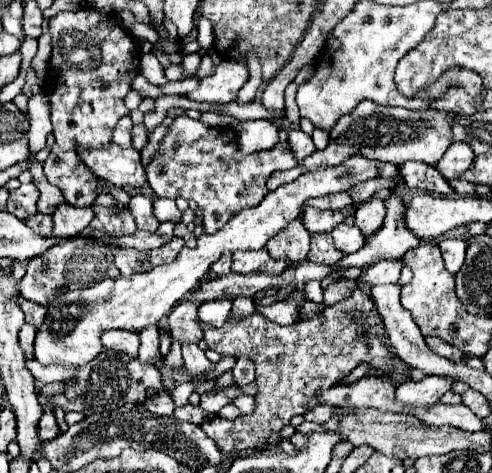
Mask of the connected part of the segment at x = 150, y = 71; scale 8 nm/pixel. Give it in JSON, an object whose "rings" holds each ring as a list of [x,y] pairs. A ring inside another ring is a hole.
{"rings":[[[144,54],[142,56],[142,76],[150,84],[156,84],[156,86],[162,86],[162,84],[168,82],[162,68],[160,68],[160,62],[158,62],[158,58],[154,54]]]}

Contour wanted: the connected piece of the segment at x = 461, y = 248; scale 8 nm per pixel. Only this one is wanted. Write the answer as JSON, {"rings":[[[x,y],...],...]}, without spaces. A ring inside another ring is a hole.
{"rings":[[[446,238],[442,240],[440,244],[440,250],[442,250],[442,258],[444,258],[444,264],[446,264],[446,270],[450,274],[456,274],[462,264],[464,264],[464,256],[466,256],[466,242],[460,240],[460,238]]]}

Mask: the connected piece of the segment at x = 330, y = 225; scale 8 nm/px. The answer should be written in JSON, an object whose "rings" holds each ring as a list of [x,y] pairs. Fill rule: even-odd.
{"rings":[[[346,206],[338,212],[332,210],[316,210],[316,208],[308,208],[302,216],[302,224],[308,232],[332,232],[338,224],[342,224],[348,216],[354,214],[354,206]]]}

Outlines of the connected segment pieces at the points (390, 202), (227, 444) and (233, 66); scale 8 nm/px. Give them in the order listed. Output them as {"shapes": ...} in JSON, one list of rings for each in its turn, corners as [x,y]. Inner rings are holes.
{"shapes":[[[[392,192],[390,198],[384,200],[384,204],[386,204],[384,226],[372,238],[368,238],[368,242],[358,252],[344,256],[344,260],[338,266],[364,268],[376,264],[378,260],[398,260],[410,248],[419,246],[420,238],[408,232],[408,228],[404,228],[406,206],[402,204],[400,196]]],[[[358,288],[352,292],[350,298],[324,308],[324,312],[320,312],[316,318],[298,320],[292,326],[278,326],[262,314],[252,314],[236,322],[228,320],[224,328],[208,328],[204,324],[200,326],[204,330],[208,348],[216,350],[220,356],[246,356],[256,364],[258,394],[254,414],[240,416],[236,420],[214,418],[202,424],[204,432],[216,440],[222,452],[228,454],[266,448],[268,436],[278,434],[284,426],[288,426],[292,416],[312,410],[318,404],[314,396],[332,388],[360,362],[370,364],[382,374],[392,374],[394,358],[390,356],[386,346],[386,328],[384,324],[380,324],[374,302]],[[348,310],[360,310],[362,320],[352,322],[346,316]],[[360,326],[366,328],[368,338],[358,338]]],[[[223,60],[216,68],[216,74],[200,80],[198,90],[188,94],[196,102],[232,102],[238,96],[238,90],[248,80],[248,66],[238,60]]]]}

